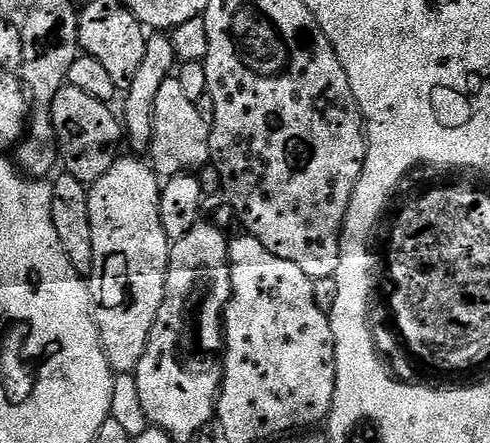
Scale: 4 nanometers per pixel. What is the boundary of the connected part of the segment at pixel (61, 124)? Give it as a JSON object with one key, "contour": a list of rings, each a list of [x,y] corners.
{"contour":[[[64,84],[57,92],[50,106],[51,122],[55,129],[58,157],[64,171],[77,180],[93,183],[109,168],[113,168],[115,159],[120,157],[119,141],[125,138],[125,131],[120,119],[111,111],[108,103],[89,96],[89,92],[81,92],[81,88],[73,88]]]}

